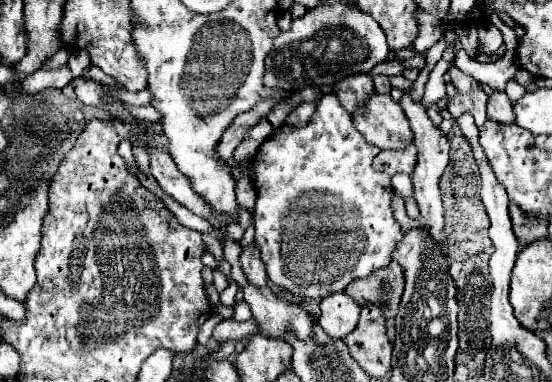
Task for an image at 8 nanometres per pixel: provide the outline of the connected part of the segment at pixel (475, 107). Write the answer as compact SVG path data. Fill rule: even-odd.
M454 63L450 65L448 73L452 75L452 83L456 87L456 97L448 103L448 110L454 117L459 117L464 113L472 113L476 119L476 127L482 131L486 123L486 99L488 95L482 91L482 85L460 71Z

